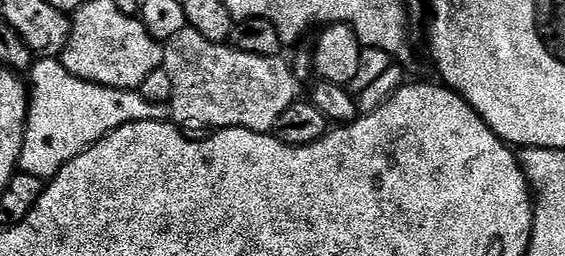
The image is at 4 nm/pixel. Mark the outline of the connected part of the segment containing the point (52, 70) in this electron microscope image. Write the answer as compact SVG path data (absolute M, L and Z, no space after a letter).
M37 58L32 64L30 78L28 124L24 130L19 170L45 181L52 180L67 163L74 161L74 157L122 125L151 119L164 121L170 115L165 104L146 101L139 90L108 88L79 79L63 66L59 58Z

